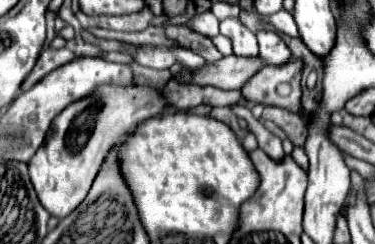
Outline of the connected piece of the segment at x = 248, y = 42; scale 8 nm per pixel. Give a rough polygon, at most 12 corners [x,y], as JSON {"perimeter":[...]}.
{"perimeter":[[223,19],[221,33],[241,57],[259,53],[255,33],[239,19]]}

